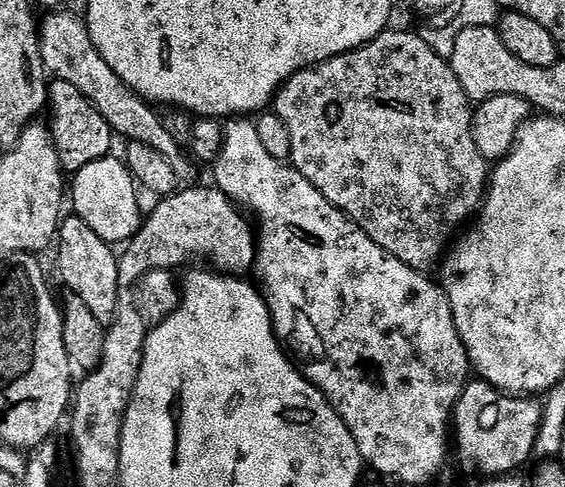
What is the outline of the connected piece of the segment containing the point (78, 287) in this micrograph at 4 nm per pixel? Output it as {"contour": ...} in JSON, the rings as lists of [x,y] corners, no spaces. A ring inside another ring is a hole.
{"contour":[[[67,214],[63,218],[56,236],[58,247],[58,271],[69,290],[96,316],[96,321],[109,325],[114,321],[118,308],[118,255],[111,244],[105,243],[79,215]]]}

